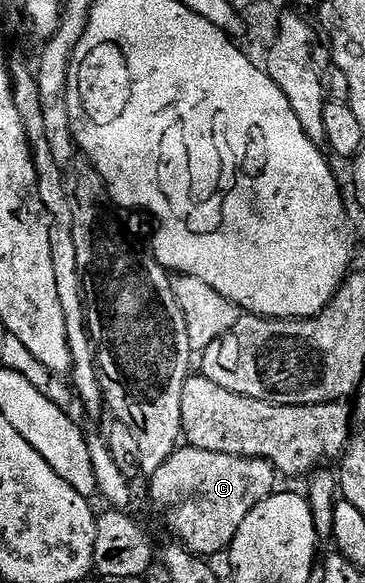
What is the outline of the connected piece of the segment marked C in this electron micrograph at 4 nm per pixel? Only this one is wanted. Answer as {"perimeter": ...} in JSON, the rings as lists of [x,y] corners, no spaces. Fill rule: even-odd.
{"perimeter":[[[181,446],[173,456],[150,477],[152,484],[152,500],[160,508],[168,511],[168,524],[177,532],[179,543],[189,548],[191,552],[205,558],[213,558],[227,553],[234,542],[234,534],[238,534],[238,526],[273,492],[277,491],[278,473],[269,460],[250,456],[235,456],[234,454],[218,454],[210,450]]]}

